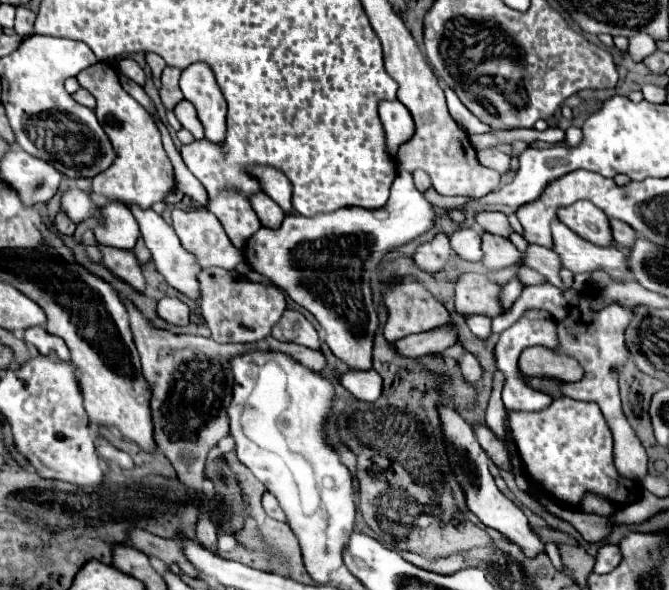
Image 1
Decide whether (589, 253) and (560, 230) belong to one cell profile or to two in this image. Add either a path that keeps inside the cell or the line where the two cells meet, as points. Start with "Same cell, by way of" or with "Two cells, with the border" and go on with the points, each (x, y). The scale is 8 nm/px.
Same cell, by way of (574, 245)

